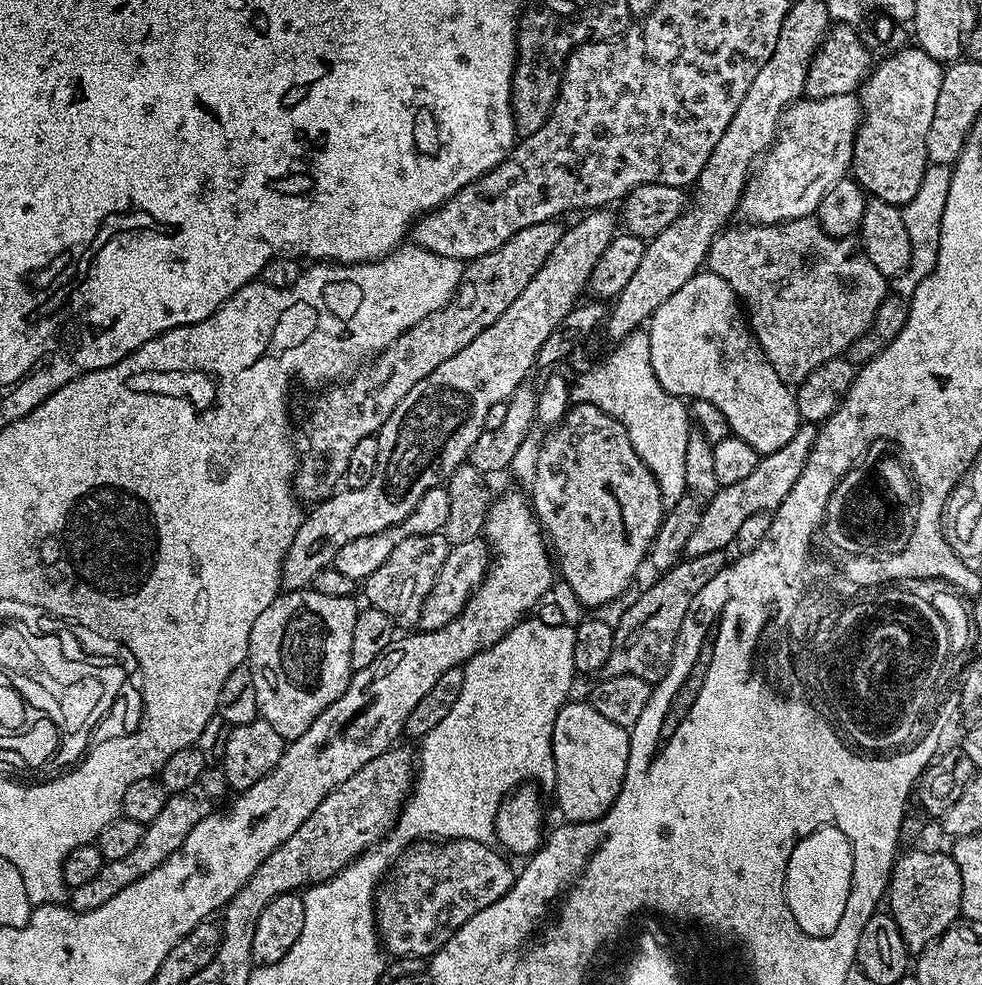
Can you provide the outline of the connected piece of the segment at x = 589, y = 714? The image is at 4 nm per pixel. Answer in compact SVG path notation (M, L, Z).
M590 702L563 704L554 718L552 757L556 771L556 804L565 821L585 824L602 818L618 798L628 765L629 729L602 718Z

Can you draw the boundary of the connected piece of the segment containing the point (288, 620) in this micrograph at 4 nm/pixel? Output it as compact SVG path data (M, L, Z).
M288 590L276 597L250 630L246 666L254 674L259 715L285 742L297 740L346 690L352 680L350 642L358 604L352 596L333 598L311 590Z

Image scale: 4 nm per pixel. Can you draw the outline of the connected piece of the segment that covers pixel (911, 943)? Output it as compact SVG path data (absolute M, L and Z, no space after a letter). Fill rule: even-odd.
M947 851L908 852L905 856L903 853L892 865L892 877L888 879L886 893L886 908L895 918L909 953L923 952L945 930L953 927L961 915L961 902L962 874Z

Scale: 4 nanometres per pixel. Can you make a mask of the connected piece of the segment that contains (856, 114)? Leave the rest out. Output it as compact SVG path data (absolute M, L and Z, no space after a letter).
M838 94L825 100L801 98L791 104L784 111L782 127L777 131L772 147L764 153L758 167L749 175L744 185L738 205L739 215L744 215L748 224L781 224L787 220L812 216L818 202L822 202L822 194L826 194L826 190L830 190L834 182L849 175L856 132L860 129L861 119L862 109L855 95Z

